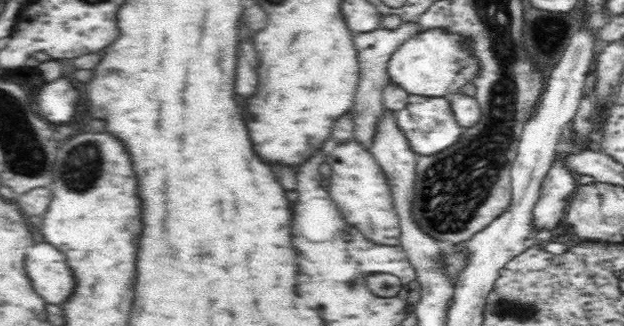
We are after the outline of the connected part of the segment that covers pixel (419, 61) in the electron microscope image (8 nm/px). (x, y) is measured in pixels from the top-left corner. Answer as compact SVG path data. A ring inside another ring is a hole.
M439 29L419 32L403 41L387 61L388 82L409 96L444 97L455 93L479 73L475 59L463 51L463 46L449 33Z

